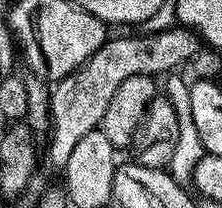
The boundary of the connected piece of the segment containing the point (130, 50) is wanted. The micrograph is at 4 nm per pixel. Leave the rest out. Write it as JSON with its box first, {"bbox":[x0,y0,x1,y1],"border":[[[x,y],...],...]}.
{"bbox":[47,24,199,168],"border":[[[180,24],[174,25],[174,27],[175,27],[174,30],[161,30],[158,32],[158,34],[145,34],[142,36],[142,38],[113,38],[113,37],[110,37],[99,48],[99,52],[95,52],[94,54],[92,54],[86,60],[86,62],[84,62],[84,64],[82,64],[81,67],[79,67],[75,72],[71,72],[69,75],[66,76],[66,78],[60,78],[60,80],[58,80],[58,82],[55,83],[55,85],[52,87],[52,90],[51,90],[51,93],[49,96],[49,121],[51,123],[51,129],[48,131],[47,137],[49,137],[49,158],[51,161],[54,162],[55,165],[57,165],[57,168],[64,167],[65,162],[71,156],[71,151],[73,151],[73,149],[75,149],[75,144],[79,144],[79,140],[83,140],[83,136],[87,136],[87,132],[91,132],[92,130],[98,129],[98,127],[100,127],[101,121],[103,120],[103,112],[107,112],[107,104],[111,104],[111,96],[115,96],[115,91],[119,89],[119,84],[123,84],[123,80],[127,80],[127,76],[139,76],[140,74],[147,74],[150,76],[158,76],[157,74],[165,74],[165,73],[166,73],[165,75],[168,75],[170,72],[173,72],[173,71],[168,72],[168,70],[173,70],[176,68],[176,66],[183,65],[184,62],[185,62],[185,65],[192,63],[193,59],[197,57],[197,55],[199,53],[199,39],[198,39],[197,35],[194,34],[193,31],[185,29],[185,27]]]}

